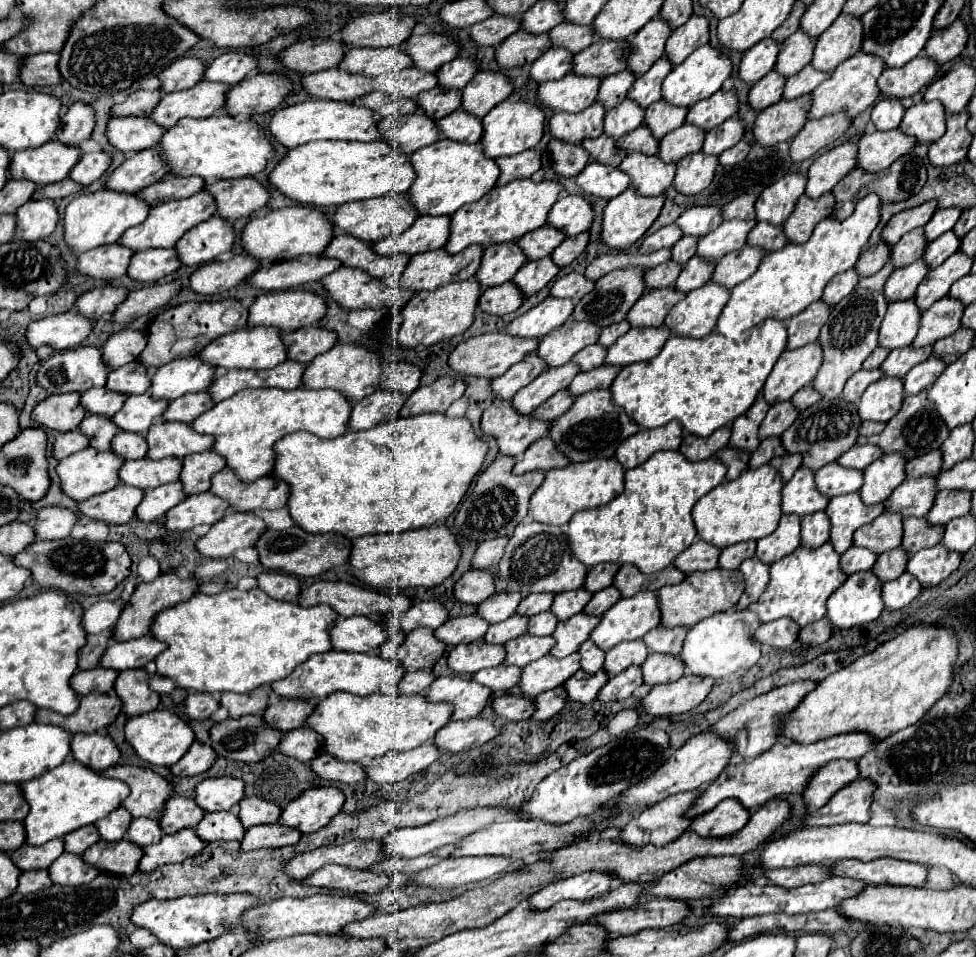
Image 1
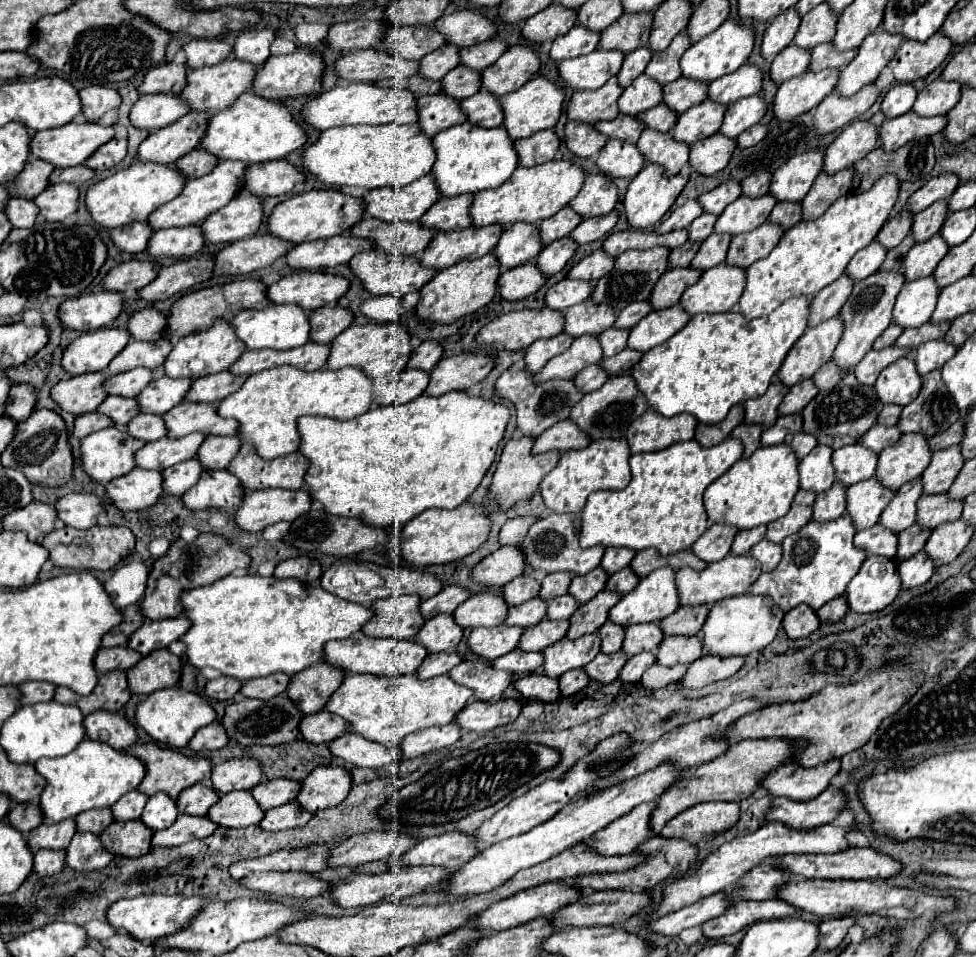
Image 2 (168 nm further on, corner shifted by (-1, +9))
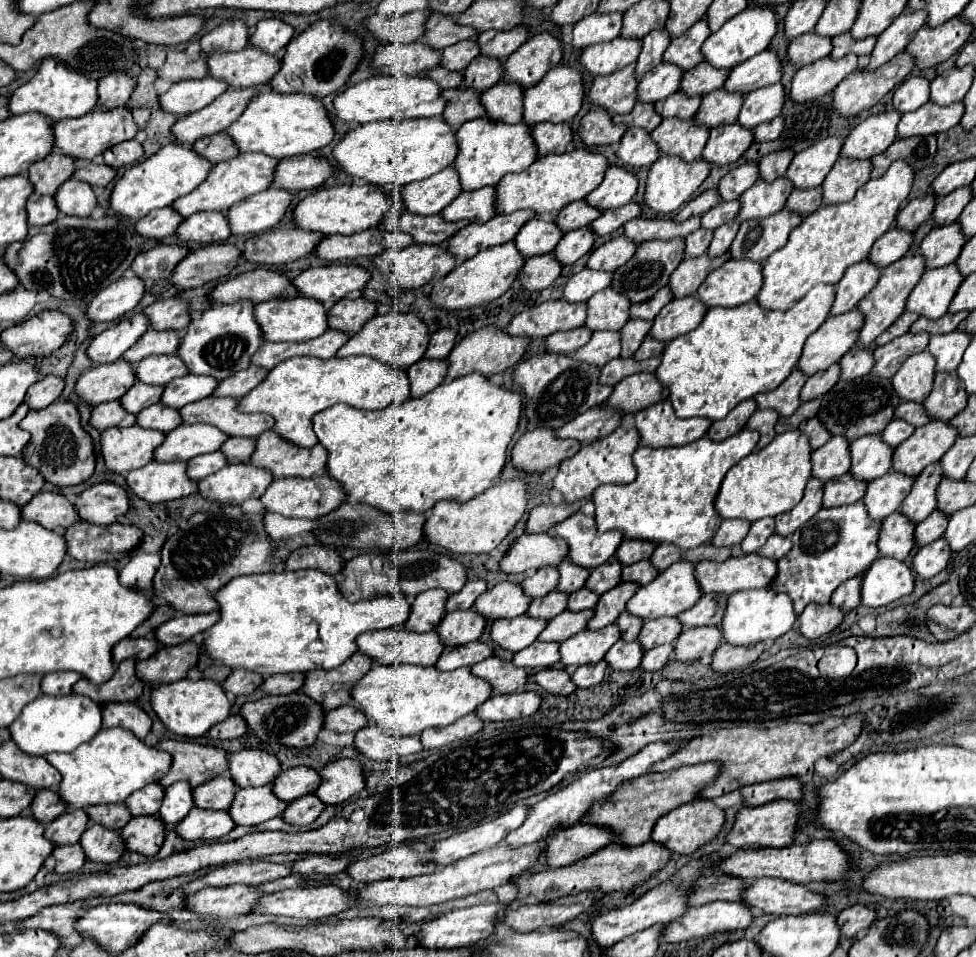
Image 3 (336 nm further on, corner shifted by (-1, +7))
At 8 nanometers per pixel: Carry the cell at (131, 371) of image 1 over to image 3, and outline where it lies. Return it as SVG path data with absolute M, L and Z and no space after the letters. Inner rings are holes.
M149 328L125 354L123 360L137 364L143 358L151 356L151 354L175 354L179 348L179 334L173 330L153 330Z

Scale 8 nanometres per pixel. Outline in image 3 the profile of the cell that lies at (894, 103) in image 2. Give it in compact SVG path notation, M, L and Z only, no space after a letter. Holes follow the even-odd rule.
M909 76L893 94L893 106L899 112L917 110L929 102L929 80L923 76Z

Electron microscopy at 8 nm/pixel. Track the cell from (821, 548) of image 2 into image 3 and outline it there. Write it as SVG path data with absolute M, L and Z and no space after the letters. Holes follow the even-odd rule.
M861 500L837 508L821 508L791 536L793 548L779 560L779 570L771 588L791 596L797 616L809 602L827 604L839 584L865 572L873 564L879 554L879 532L881 520L873 520Z

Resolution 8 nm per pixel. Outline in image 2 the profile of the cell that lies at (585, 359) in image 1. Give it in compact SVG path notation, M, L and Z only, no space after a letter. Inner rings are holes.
M609 328L607 332L601 332L597 338L599 338L599 342L601 342L603 354L605 354L605 356L615 356L617 352L621 352L621 350L625 348L627 336L629 336L629 330Z

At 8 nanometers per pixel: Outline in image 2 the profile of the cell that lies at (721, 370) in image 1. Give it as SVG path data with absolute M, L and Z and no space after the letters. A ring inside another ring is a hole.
M791 298L785 300L769 316L755 318L755 320L745 320L737 312L691 316L691 320L675 336L671 336L661 346L645 352L641 362L631 368L631 376L637 388L641 388L641 394L645 396L651 410L655 410L657 414L669 418L687 412L693 414L703 424L717 424L727 416L731 406L765 394L785 354L805 332L807 314L809 314L807 308L809 308L809 298Z

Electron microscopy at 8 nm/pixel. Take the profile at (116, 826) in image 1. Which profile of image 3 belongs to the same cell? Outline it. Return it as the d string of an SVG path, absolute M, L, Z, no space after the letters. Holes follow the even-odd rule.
M149 784L149 786L133 792L133 796L129 796L129 800L125 800L125 804L133 816L157 814L161 808L161 802L163 802L163 794L165 794L165 788L161 788L161 784Z

